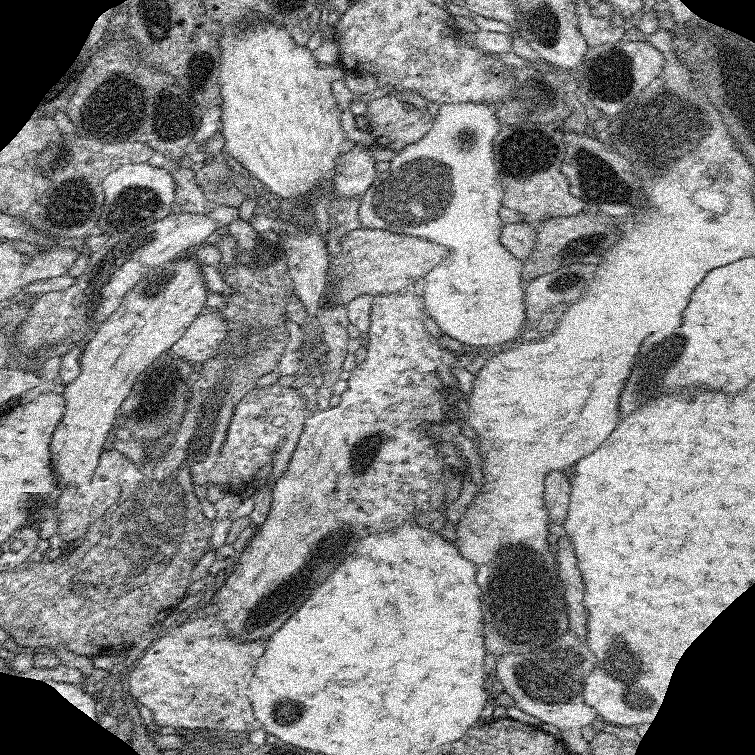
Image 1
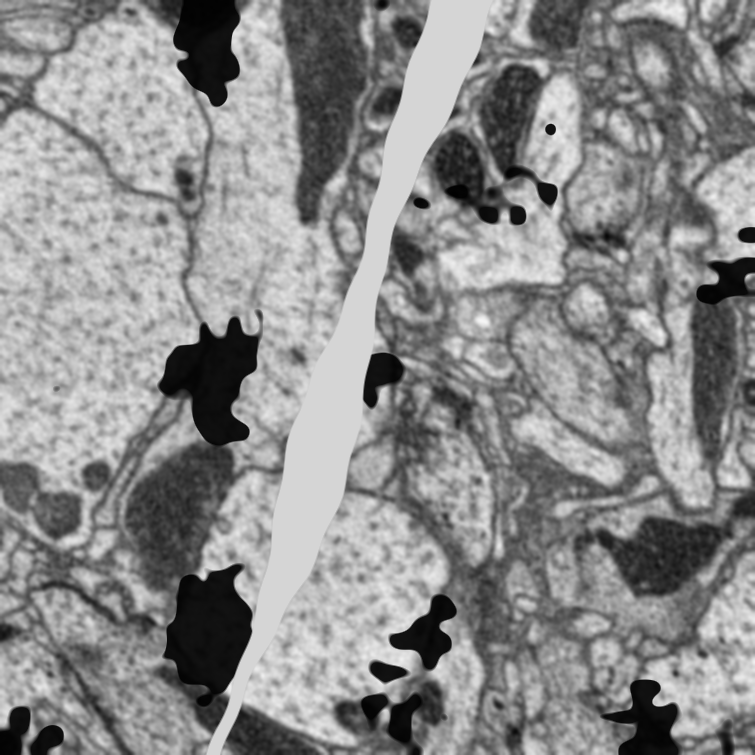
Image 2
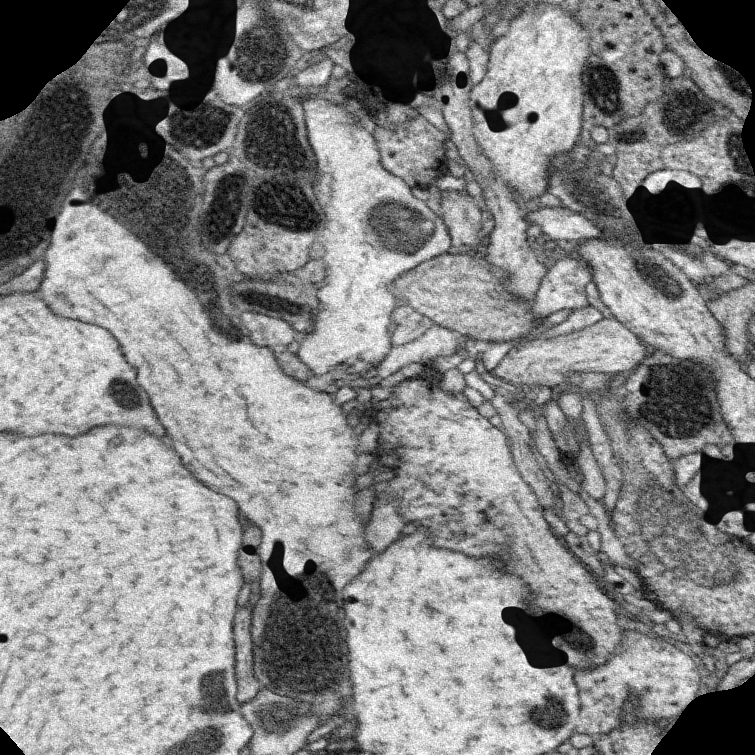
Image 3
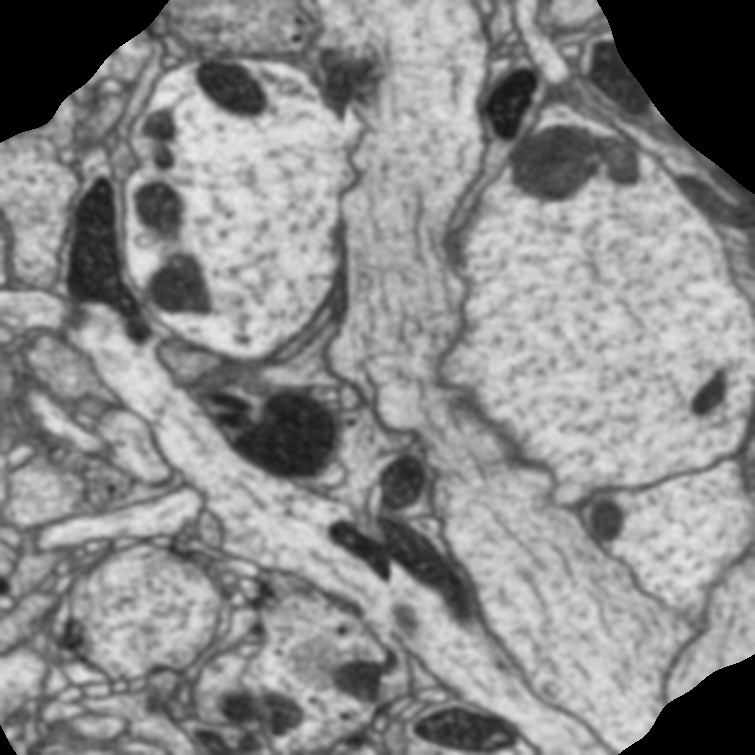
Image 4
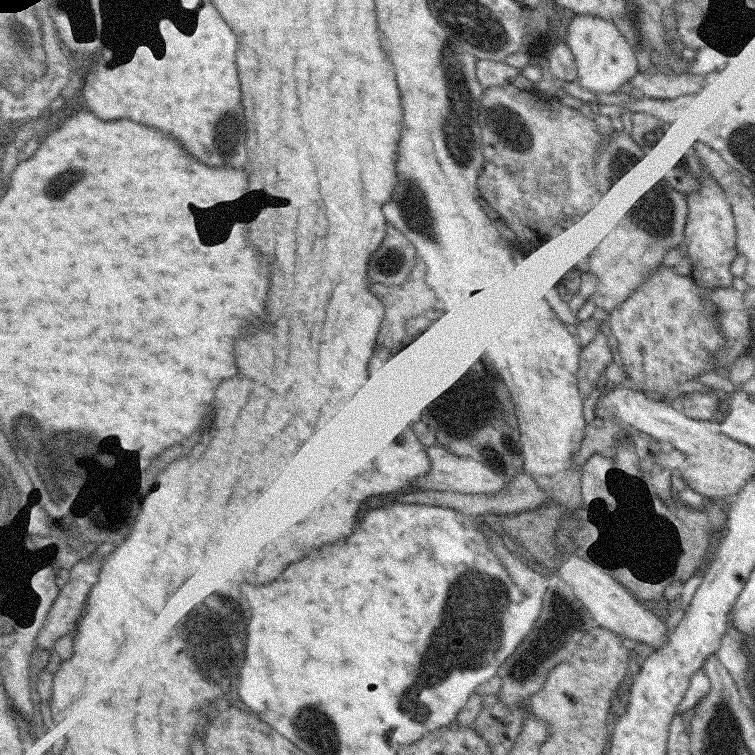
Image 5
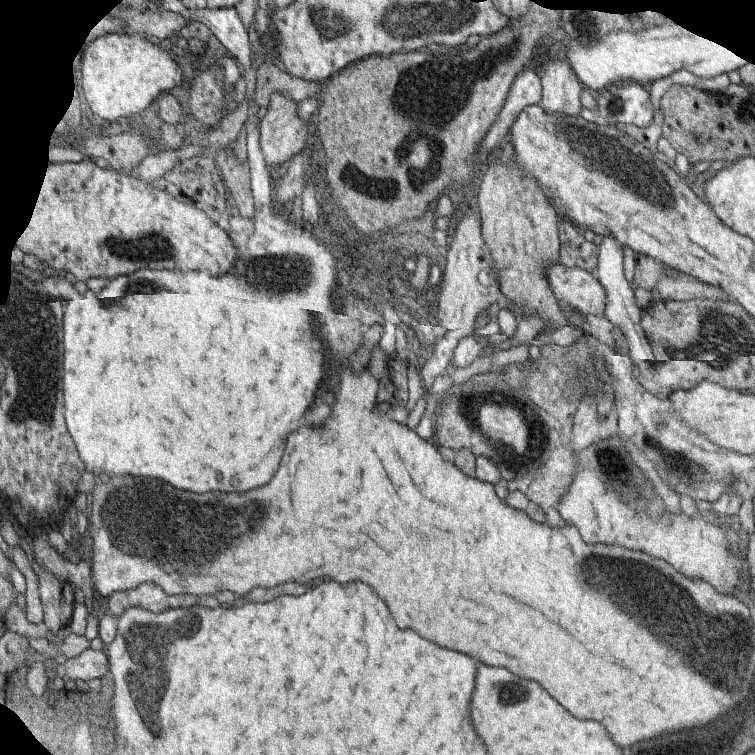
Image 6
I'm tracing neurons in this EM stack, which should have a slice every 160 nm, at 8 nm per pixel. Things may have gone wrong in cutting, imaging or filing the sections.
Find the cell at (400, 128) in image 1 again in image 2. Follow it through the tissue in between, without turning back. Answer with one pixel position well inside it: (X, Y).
(605, 197)

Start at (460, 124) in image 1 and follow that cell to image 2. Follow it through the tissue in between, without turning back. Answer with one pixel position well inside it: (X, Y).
(518, 243)

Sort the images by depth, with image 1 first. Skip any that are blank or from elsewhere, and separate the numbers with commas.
1, 3, 2, 6, 5, 4

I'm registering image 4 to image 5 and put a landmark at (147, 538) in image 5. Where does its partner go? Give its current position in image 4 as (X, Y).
(471, 119)

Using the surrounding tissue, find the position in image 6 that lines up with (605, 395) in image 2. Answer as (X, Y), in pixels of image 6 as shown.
(530, 251)

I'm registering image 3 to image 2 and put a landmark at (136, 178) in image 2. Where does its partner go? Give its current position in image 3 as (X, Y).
(83, 412)

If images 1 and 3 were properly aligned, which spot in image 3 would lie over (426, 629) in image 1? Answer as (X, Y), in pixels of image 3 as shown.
(389, 658)

